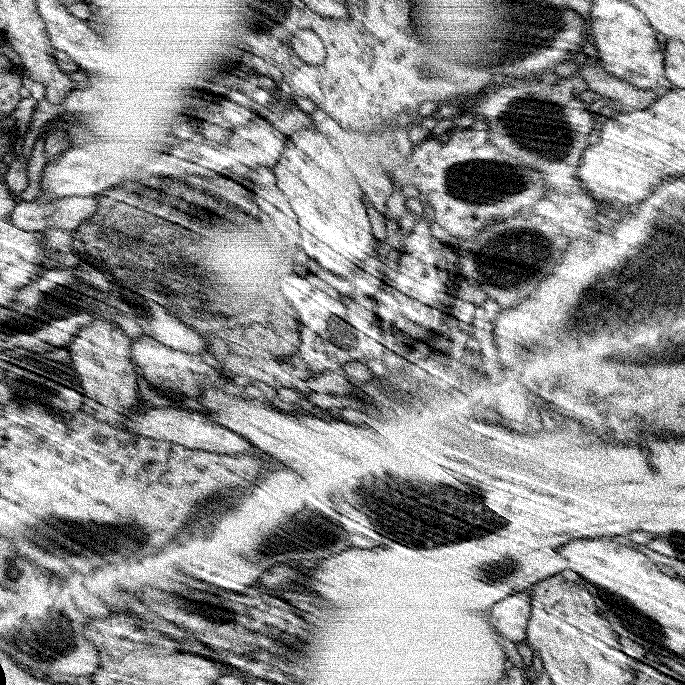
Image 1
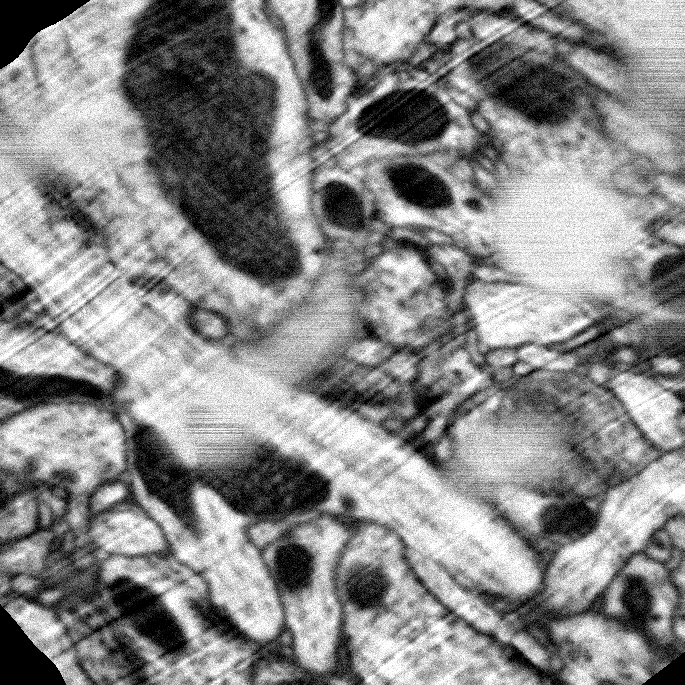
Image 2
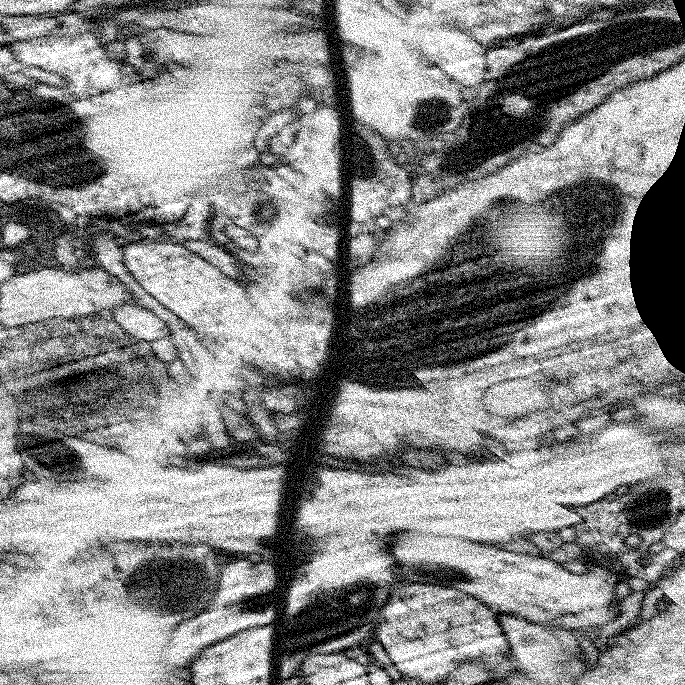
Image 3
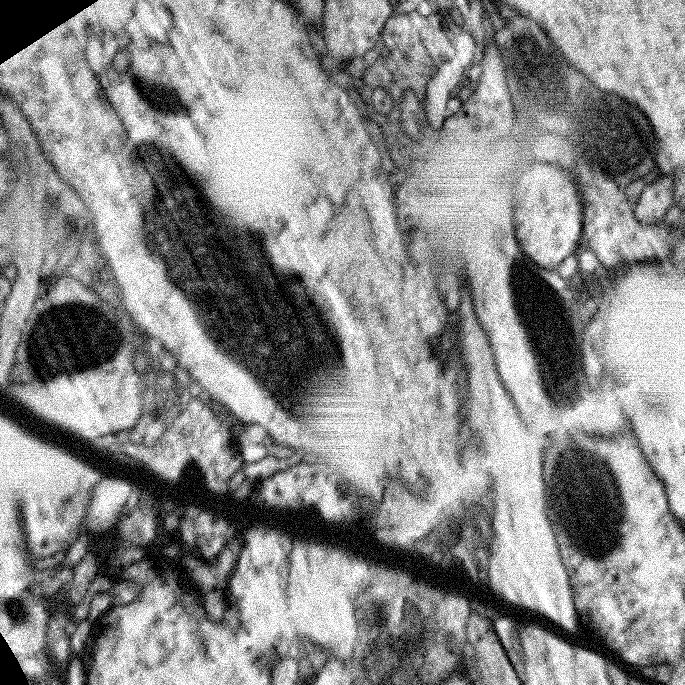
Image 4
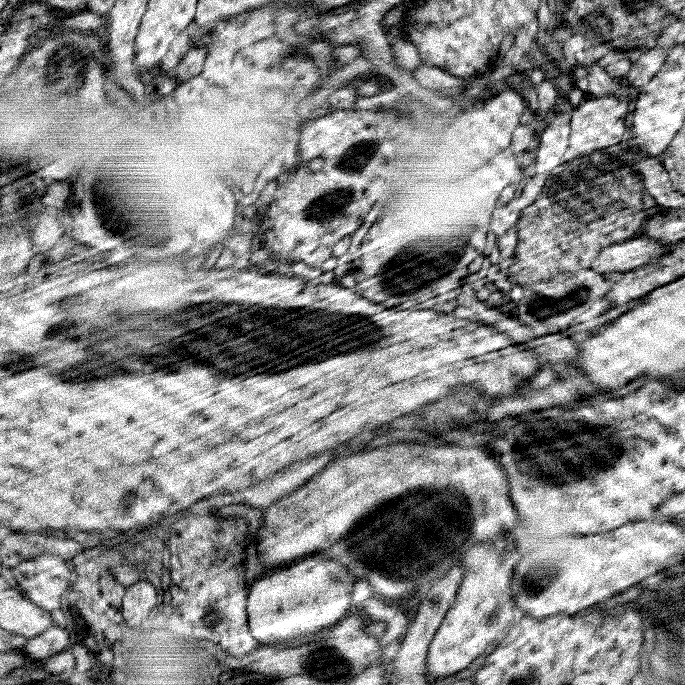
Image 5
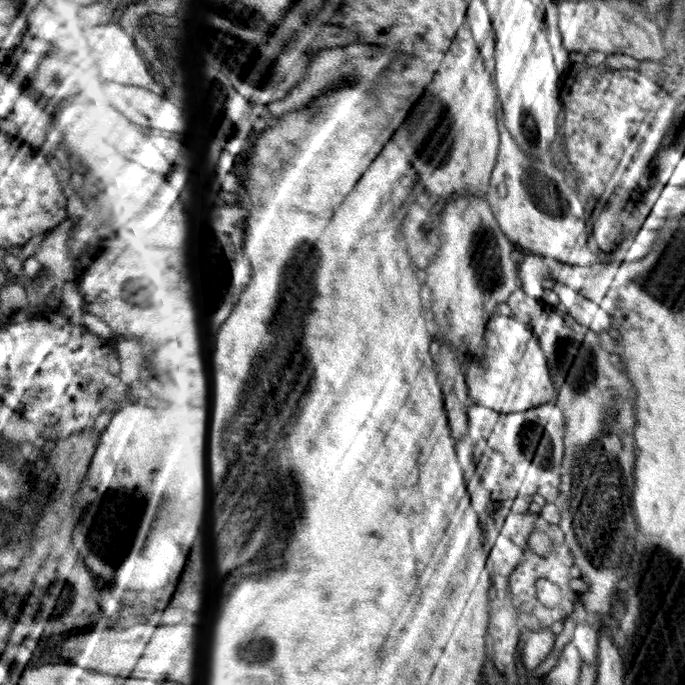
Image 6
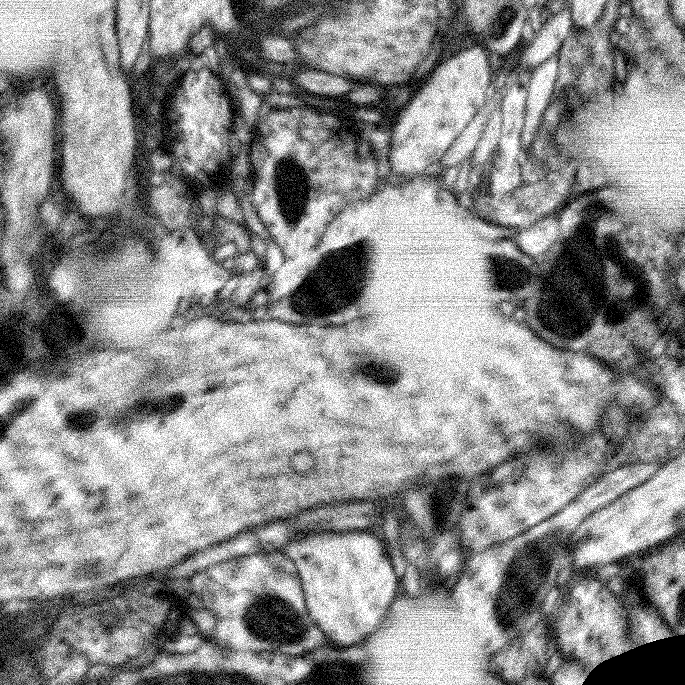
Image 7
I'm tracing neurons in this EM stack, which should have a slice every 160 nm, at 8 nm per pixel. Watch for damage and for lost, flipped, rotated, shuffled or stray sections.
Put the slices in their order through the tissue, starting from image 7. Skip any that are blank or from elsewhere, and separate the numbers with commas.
7, 6, 5, 4, 3, 2, 1

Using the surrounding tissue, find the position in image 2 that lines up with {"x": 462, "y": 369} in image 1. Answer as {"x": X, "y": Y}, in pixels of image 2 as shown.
{"x": 306, "y": 295}

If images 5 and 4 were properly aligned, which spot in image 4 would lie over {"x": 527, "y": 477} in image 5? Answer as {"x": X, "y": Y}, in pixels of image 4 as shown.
{"x": 586, "y": 443}

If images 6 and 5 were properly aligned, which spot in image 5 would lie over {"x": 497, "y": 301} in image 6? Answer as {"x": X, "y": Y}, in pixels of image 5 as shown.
{"x": 371, "y": 558}

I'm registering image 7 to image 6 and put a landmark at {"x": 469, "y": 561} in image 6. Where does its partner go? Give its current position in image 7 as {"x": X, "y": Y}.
{"x": 88, "y": 571}

